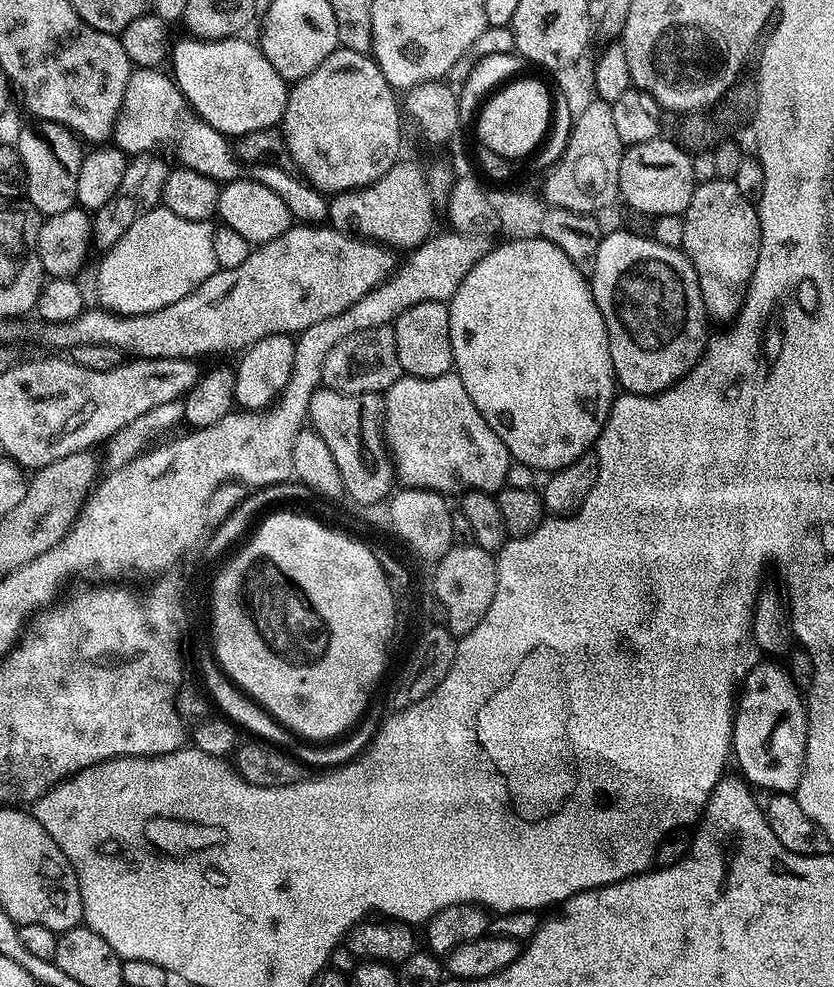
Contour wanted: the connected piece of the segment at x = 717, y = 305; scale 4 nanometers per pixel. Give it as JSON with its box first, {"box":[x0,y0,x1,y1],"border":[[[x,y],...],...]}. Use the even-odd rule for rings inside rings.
{"box":[682,178,760,321],"border":[[[719,178],[697,184],[694,194],[690,198],[690,206],[682,213],[684,218],[684,246],[688,261],[694,266],[698,274],[698,282],[702,290],[702,302],[705,313],[713,321],[731,321],[740,312],[742,302],[748,293],[748,283],[754,274],[754,266],[758,266],[758,250],[760,249],[760,214],[757,205],[742,198],[738,186],[733,180]]]}

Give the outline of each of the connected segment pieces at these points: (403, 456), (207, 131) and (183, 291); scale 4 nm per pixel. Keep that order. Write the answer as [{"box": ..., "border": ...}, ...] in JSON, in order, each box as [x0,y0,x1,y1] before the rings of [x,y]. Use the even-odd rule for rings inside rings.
[{"box":[383,371,514,494],"border":[[[455,371],[438,378],[401,375],[400,380],[388,388],[383,402],[386,442],[394,457],[395,473],[399,479],[400,476],[404,479],[403,483],[407,487],[430,488],[441,494],[459,493],[461,490],[495,494],[507,485],[506,470],[514,461],[508,455],[502,438],[498,438],[498,434],[490,430],[478,406],[470,402],[470,394],[466,394],[466,386],[462,386],[462,378]]]},{"box":[112,68,329,225],"border":[[[136,68],[132,71],[130,78],[126,82],[126,94],[122,94],[122,106],[112,131],[112,140],[115,147],[122,149],[129,157],[169,152],[176,159],[175,163],[179,167],[198,170],[198,174],[206,174],[206,178],[217,182],[235,180],[239,176],[246,180],[253,180],[270,190],[274,190],[274,194],[278,194],[284,199],[293,221],[315,225],[327,221],[329,197],[325,193],[315,188],[313,184],[309,184],[307,180],[299,175],[286,170],[278,170],[278,166],[273,164],[245,164],[244,161],[239,160],[229,137],[225,136],[223,132],[214,130],[214,126],[210,126],[200,119],[193,112],[192,107],[188,105],[188,99],[177,88],[175,80],[167,71],[160,68]]]},{"box":[96,206,216,316],"border":[[[157,206],[142,214],[118,238],[118,242],[109,252],[99,257],[100,269],[96,272],[96,292],[100,295],[99,303],[109,312],[117,316],[137,316],[154,310],[162,310],[162,306],[170,306],[170,302],[178,302],[178,298],[186,298],[206,278],[213,276],[216,271],[214,258],[214,228],[207,220],[191,220],[178,218],[169,208]]]}]

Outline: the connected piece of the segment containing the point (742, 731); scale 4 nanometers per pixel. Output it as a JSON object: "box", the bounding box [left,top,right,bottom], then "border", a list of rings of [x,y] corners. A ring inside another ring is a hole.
{"box":[732,662,808,794],"border":[[[761,662],[754,666],[754,670],[750,670],[748,677],[744,679],[742,691],[738,696],[738,703],[734,708],[734,719],[732,722],[732,756],[734,764],[737,764],[739,775],[747,780],[753,789],[761,790],[765,788],[768,794],[792,794],[795,793],[798,782],[802,778],[802,770],[804,769],[804,759],[808,753],[808,709],[806,707],[805,697],[802,695],[801,689],[797,688],[796,683],[792,680],[792,675],[788,672],[787,667],[776,664],[767,664]]]}

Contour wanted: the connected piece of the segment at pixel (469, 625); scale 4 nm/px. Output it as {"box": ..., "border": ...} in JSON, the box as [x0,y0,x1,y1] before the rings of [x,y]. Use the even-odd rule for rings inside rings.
{"box":[437,542,496,636],"border":[[[475,542],[457,543],[445,554],[437,566],[438,600],[446,606],[449,620],[447,629],[453,636],[465,636],[490,610],[496,589],[496,556],[480,548]]]}

